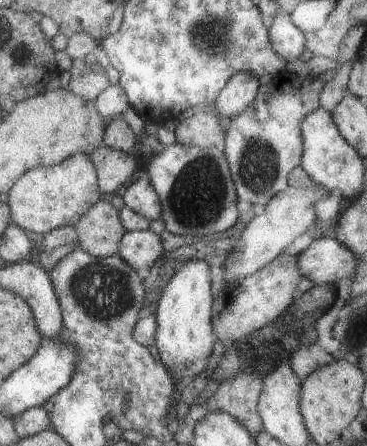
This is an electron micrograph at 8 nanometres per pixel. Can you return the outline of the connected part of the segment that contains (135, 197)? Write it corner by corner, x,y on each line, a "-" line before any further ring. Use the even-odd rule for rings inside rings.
138,174
126,185
121,197
125,205
135,213
150,220
161,218
162,205
147,174

